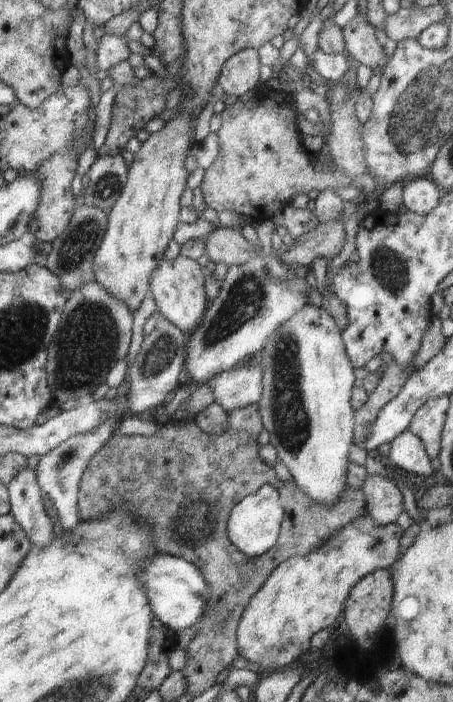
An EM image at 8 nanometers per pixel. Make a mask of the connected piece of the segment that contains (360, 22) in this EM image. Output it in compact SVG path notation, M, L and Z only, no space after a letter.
M358 13L358 16L354 16L352 22L342 29L342 32L344 32L345 50L350 52L358 64L366 64L371 69L380 69L380 72L386 68L390 57L376 40L374 27L366 22L364 16Z

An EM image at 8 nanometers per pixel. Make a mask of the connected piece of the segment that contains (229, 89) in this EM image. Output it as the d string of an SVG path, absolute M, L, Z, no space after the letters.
M257 50L238 51L224 63L219 78L220 86L226 94L240 98L260 81L260 66Z

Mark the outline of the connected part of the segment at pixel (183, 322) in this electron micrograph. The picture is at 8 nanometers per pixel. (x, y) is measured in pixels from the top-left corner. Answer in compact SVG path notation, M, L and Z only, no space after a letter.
M180 253L174 260L162 258L160 264L154 268L150 276L148 296L152 296L157 304L157 313L161 314L168 322L172 322L178 330L190 334L206 312L208 300L204 280L203 269L195 260Z

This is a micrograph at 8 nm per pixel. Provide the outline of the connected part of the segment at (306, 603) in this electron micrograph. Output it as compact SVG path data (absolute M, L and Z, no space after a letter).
M368 510L356 518L346 528L338 530L330 538L326 538L318 550L306 556L294 556L281 562L254 594L242 613L237 626L236 642L238 655L260 666L261 674L288 667L300 659L300 656L311 647L311 638L319 630L332 627L341 618L343 607L350 594L350 589L367 574L378 569L389 569L399 559L400 538L402 528L396 524L376 526Z

